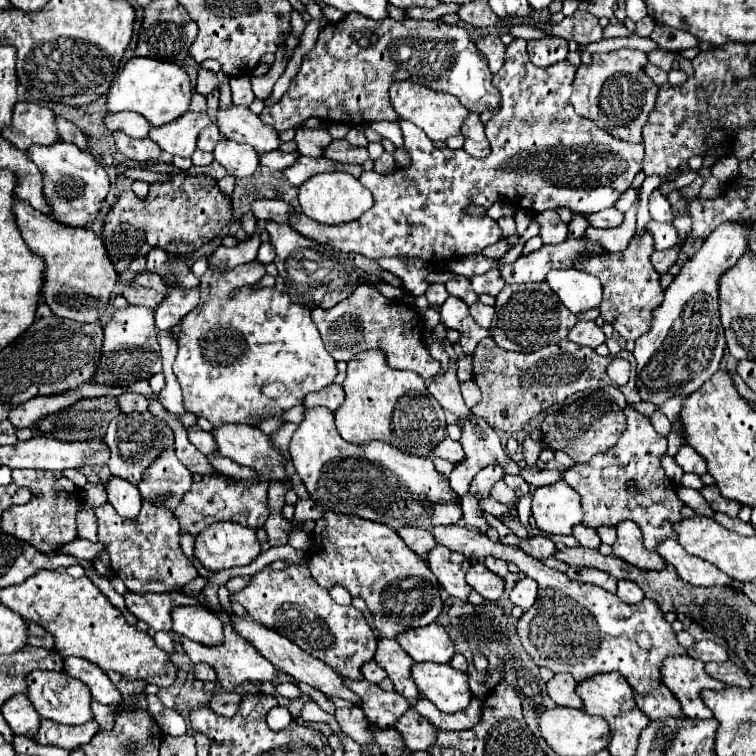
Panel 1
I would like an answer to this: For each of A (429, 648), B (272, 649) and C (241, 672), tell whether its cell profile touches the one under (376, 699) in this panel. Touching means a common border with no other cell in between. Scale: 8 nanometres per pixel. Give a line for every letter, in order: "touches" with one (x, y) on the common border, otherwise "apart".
A: apart
B: touches (353, 692)
C: apart

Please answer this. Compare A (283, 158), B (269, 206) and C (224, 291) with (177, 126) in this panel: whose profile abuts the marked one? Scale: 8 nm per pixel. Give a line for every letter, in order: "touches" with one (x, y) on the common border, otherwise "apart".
A: apart
B: apart
C: apart

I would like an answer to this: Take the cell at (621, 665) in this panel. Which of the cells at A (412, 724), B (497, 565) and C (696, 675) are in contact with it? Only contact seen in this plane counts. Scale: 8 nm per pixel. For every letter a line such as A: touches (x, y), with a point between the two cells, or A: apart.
A: apart
B: touches (495, 557)
C: touches (664, 660)

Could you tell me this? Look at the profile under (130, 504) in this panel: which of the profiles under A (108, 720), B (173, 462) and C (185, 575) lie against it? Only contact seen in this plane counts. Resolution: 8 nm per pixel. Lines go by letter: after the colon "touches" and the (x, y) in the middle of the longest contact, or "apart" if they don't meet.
A: apart
B: touches (139, 492)
C: touches (121, 515)

